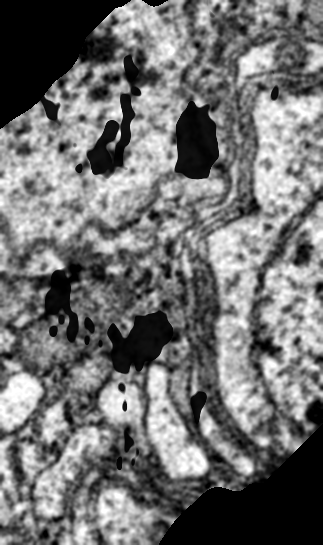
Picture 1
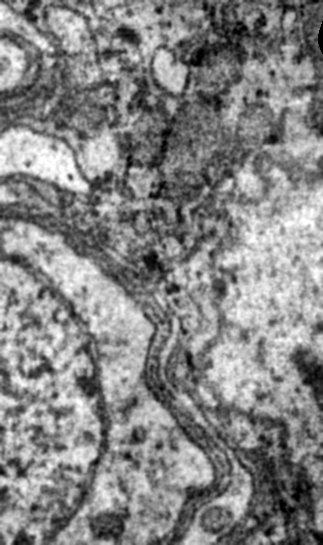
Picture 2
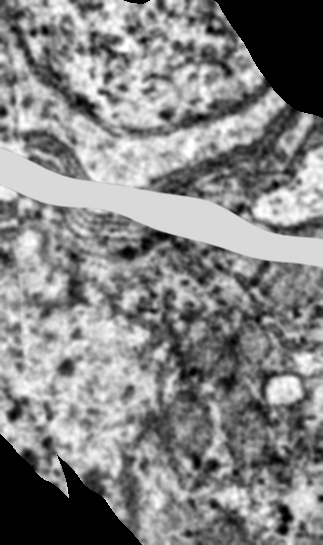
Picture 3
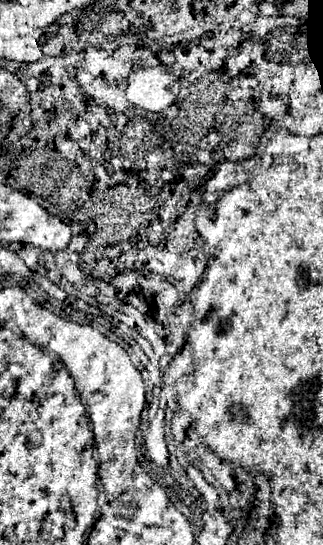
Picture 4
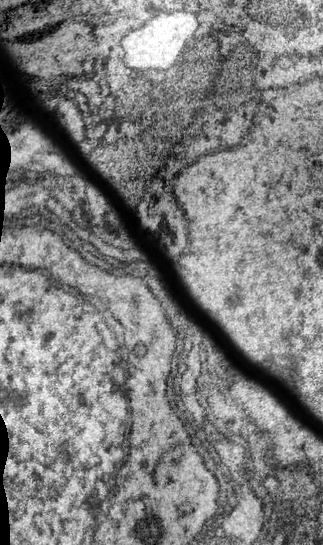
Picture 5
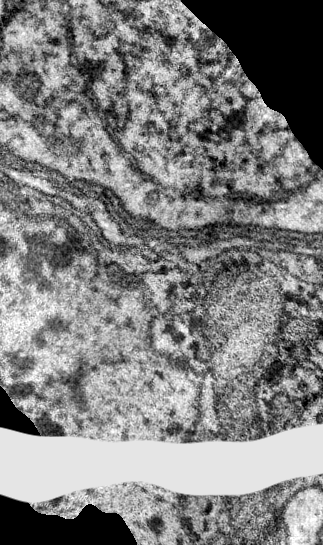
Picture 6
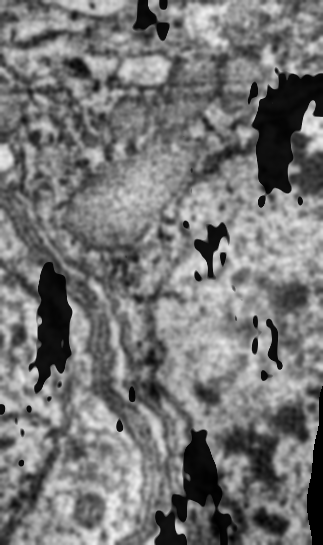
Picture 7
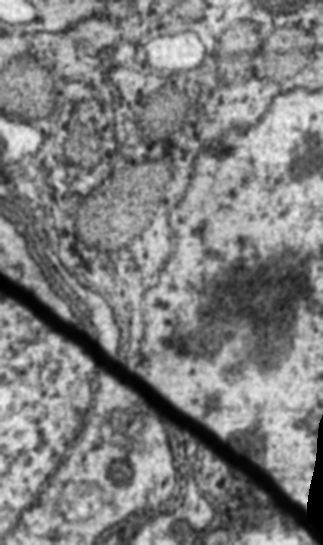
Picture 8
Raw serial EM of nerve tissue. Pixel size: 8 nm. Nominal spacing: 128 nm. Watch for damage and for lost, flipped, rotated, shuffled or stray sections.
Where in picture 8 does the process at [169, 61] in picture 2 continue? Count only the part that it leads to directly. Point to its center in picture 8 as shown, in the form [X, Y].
[184, 52]

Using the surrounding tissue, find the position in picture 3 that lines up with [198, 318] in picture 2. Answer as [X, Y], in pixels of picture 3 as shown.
[63, 252]

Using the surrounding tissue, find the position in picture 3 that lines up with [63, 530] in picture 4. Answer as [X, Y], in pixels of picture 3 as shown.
[44, 23]

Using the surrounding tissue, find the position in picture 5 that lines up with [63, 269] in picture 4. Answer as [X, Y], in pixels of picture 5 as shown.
[99, 212]

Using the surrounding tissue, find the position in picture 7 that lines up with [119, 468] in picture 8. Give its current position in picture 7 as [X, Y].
[82, 499]

